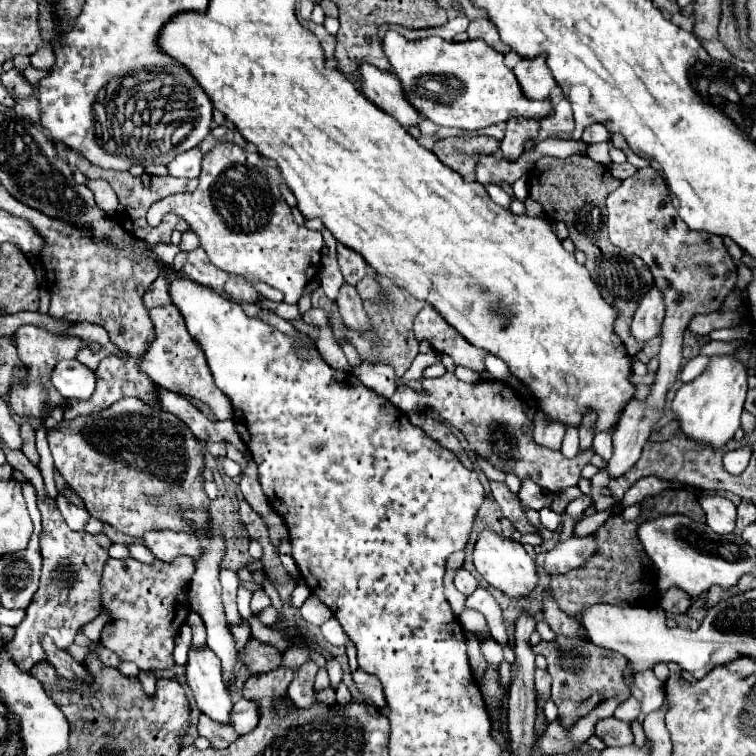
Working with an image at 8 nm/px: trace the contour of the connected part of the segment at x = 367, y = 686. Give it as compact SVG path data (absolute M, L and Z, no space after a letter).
M346 640L346 656L348 656L348 662L350 662L350 670L352 670L352 678L358 686L358 690L370 700L374 702L378 708L386 708L386 698L384 698L384 690L382 690L382 684L376 676L372 674L366 674L358 662L356 662L356 648L350 640Z

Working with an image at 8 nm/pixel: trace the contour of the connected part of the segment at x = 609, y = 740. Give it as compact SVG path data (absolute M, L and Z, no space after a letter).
M616 718L600 720L596 724L596 736L600 736L606 742L606 746L626 746L634 740L630 724L626 726L626 722Z

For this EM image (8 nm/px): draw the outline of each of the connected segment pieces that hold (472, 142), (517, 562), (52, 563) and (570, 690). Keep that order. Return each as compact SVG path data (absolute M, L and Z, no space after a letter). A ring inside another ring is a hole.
M464 136L464 138L438 140L432 152L440 158L440 162L450 166L464 178L470 178L476 168L476 156L494 154L498 148L500 142L496 142L496 138L492 136L476 136L476 138Z
M484 530L474 546L474 566L482 578L508 598L526 598L538 586L538 566L516 540L504 540L492 530Z
M2 448L6 454L6 462L12 464L38 492L38 508L42 512L42 578L40 588L34 594L30 606L26 608L26 618L16 628L14 640L8 644L8 652L12 658L16 658L18 666L24 670L30 670L32 664L44 662L44 650L42 650L42 638L50 636L58 648L68 648L78 634L78 630L92 622L100 612L100 578L108 556L110 540L104 534L86 534L86 532L74 532L64 522L62 514L56 508L56 502L44 496L44 482L40 476L40 470L20 452L20 450L8 450Z
M556 640L540 642L532 646L532 652L542 654L548 660L548 672L552 676L552 700L558 706L558 720L564 728L570 728L578 718L586 716L600 702L606 702L610 698L624 702L630 696L630 690L622 680L622 670L626 666L626 658L622 654L604 650L600 646L584 646L582 654L570 650L566 652L560 650Z

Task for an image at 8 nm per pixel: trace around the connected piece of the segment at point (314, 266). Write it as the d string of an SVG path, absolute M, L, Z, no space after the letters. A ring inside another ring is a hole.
M232 142L216 144L202 160L202 172L198 178L198 188L190 194L174 194L164 200L158 200L148 210L148 224L158 226L164 214L176 214L188 222L190 230L198 236L200 246L206 250L210 262L228 272L244 276L252 282L264 282L284 294L286 304L296 304L300 300L304 286L318 274L322 258L322 234L318 230L308 230L298 226L292 218L290 206L280 196L278 184L282 176L272 162L262 158L258 152L248 152Z

